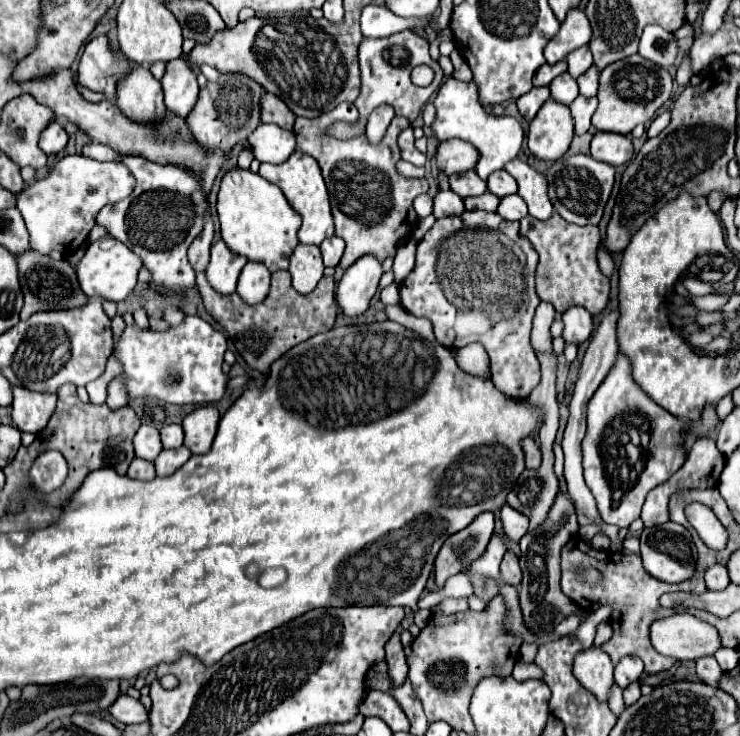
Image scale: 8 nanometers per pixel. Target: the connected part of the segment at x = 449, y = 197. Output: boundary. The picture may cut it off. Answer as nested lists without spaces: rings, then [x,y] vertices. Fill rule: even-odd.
[[[451,189],[449,191],[439,191],[435,195],[435,205],[433,205],[433,215],[437,219],[441,217],[451,217],[451,215],[461,215],[465,211],[465,205],[463,205],[463,199],[453,193]]]

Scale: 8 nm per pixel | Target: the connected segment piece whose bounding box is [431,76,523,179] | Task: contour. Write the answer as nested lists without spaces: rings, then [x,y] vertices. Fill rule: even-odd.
[[[450,76],[440,87],[433,105],[437,109],[435,123],[431,125],[433,133],[437,135],[439,141],[457,137],[473,143],[481,155],[475,167],[481,179],[487,179],[493,171],[503,169],[511,159],[517,157],[523,143],[523,129],[519,121],[515,117],[495,117],[487,113],[479,103],[479,87],[475,85],[475,81],[467,83]]]

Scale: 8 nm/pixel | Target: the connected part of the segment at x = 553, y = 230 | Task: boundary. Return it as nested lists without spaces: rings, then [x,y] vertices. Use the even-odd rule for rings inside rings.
[[[553,213],[547,221],[539,221],[527,215],[521,219],[521,235],[527,237],[539,253],[535,283],[541,301],[549,301],[559,313],[573,305],[585,307],[591,315],[597,315],[605,309],[609,301],[609,279],[603,277],[597,267],[597,247],[601,243],[597,227],[571,225],[557,213]]]

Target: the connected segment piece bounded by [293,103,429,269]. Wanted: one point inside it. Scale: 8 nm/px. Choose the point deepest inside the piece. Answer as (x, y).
(372, 203)

